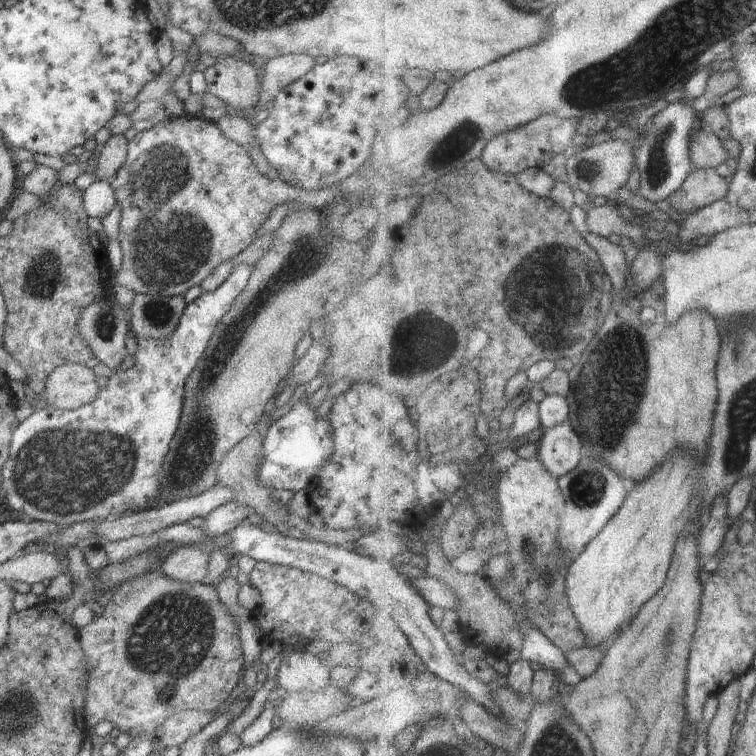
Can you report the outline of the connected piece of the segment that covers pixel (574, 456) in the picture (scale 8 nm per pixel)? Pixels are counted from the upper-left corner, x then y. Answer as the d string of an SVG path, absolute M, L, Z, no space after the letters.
M568 421L548 430L539 442L538 456L559 480L575 471L582 462L585 451L580 436Z

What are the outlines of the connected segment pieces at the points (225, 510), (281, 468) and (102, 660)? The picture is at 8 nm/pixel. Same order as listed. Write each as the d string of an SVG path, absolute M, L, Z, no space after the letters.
M230 501L208 513L204 517L206 522L201 527L207 537L226 535L252 514L252 507L246 507L238 501Z
M309 388L301 400L292 409L268 427L262 441L261 461L257 464L258 482L275 491L304 491L308 484L317 478L322 466L329 460L333 451L331 424L329 419L318 420L316 411L307 405L313 390Z
M152 571L122 583L114 592L112 599L106 605L100 617L96 617L91 623L81 629L76 629L76 632L79 643L87 656L87 676L89 681L83 712L87 730L93 730L94 726L98 722L102 722L102 720L109 720L118 730L126 732L131 740L136 737L152 738L155 730L162 726L164 721L175 712L195 710L215 713L222 710L229 703L232 690L236 688L236 684L240 680L239 672L243 670L243 650L241 649L236 619L227 610L226 605L218 599L218 593L212 584L205 585L201 582L185 583L167 577L159 571Z

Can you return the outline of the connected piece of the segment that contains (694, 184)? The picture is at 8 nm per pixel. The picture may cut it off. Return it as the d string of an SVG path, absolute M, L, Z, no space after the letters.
M715 168L695 170L684 186L670 197L669 202L676 210L690 213L722 202L730 189L731 182L722 178Z

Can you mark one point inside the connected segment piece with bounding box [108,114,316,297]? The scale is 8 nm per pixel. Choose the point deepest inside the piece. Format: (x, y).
(190, 198)

